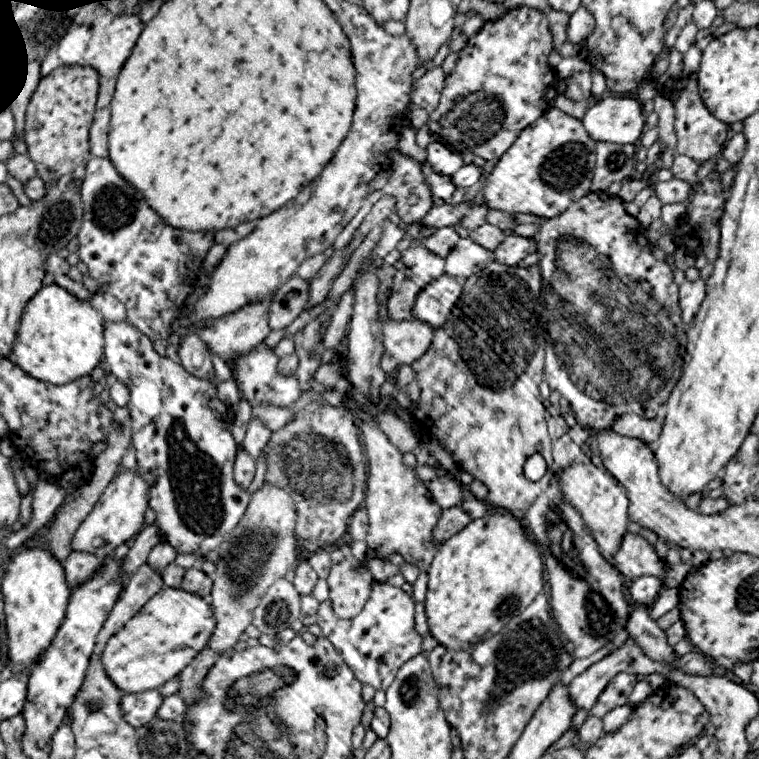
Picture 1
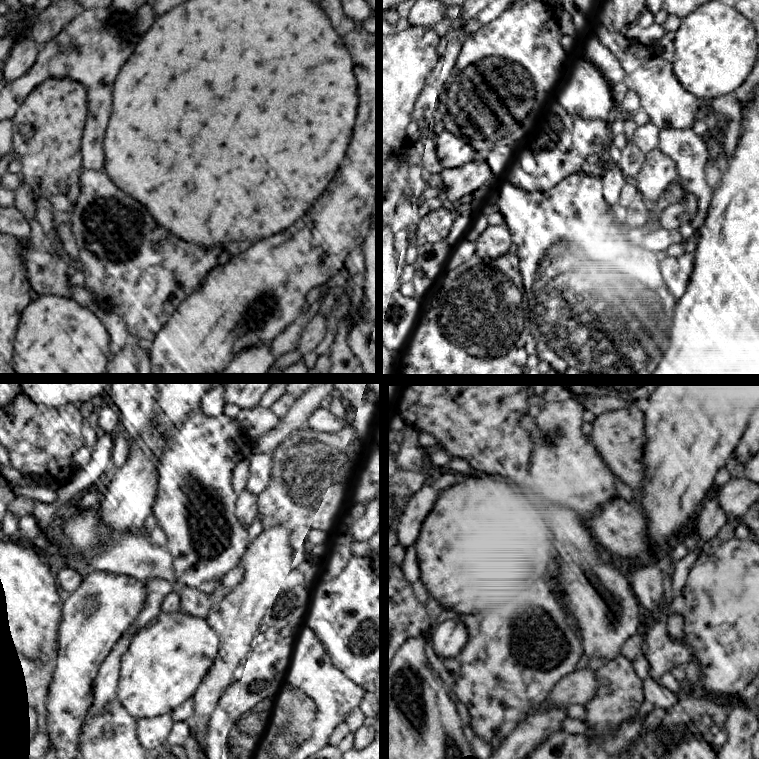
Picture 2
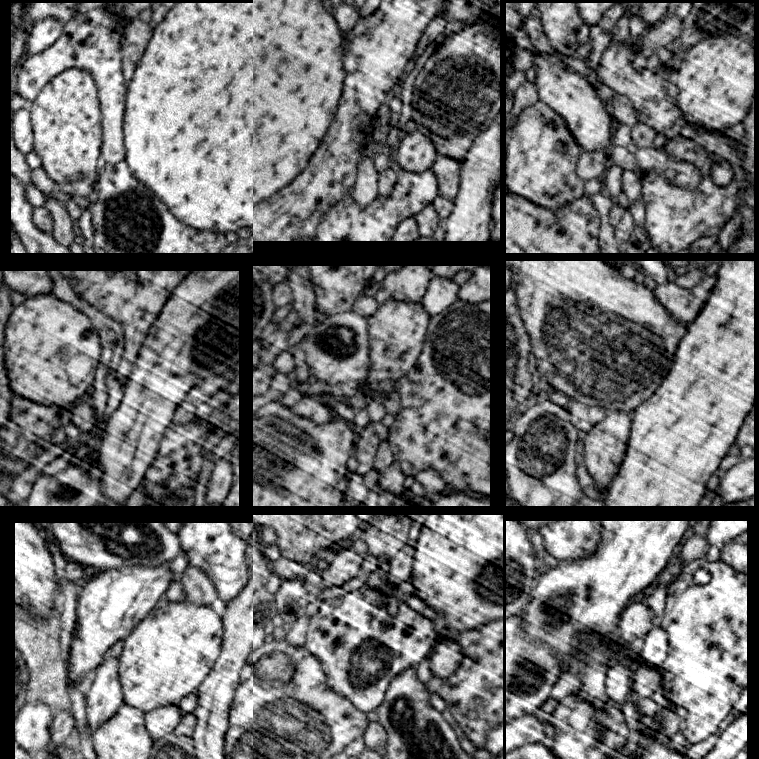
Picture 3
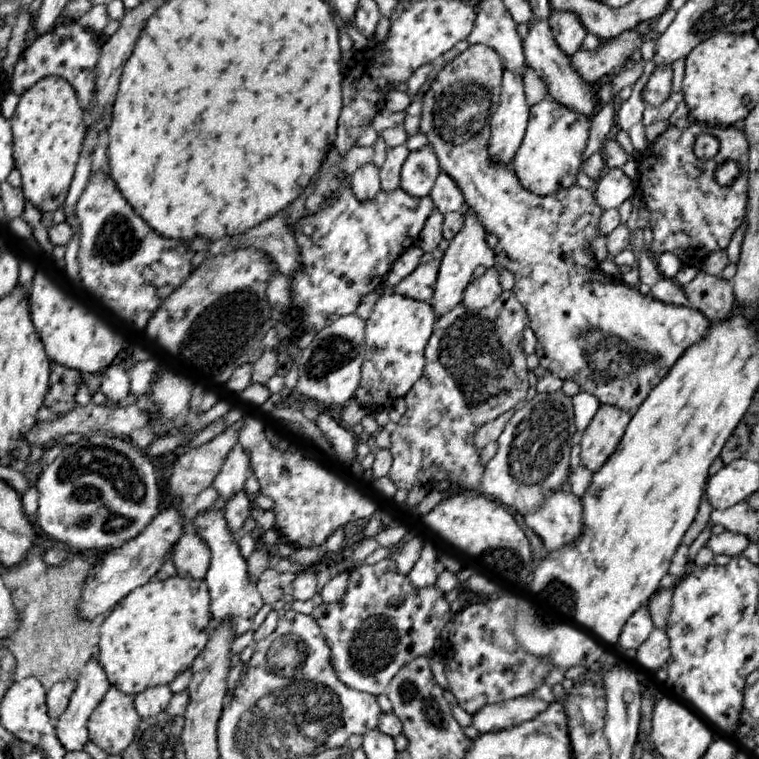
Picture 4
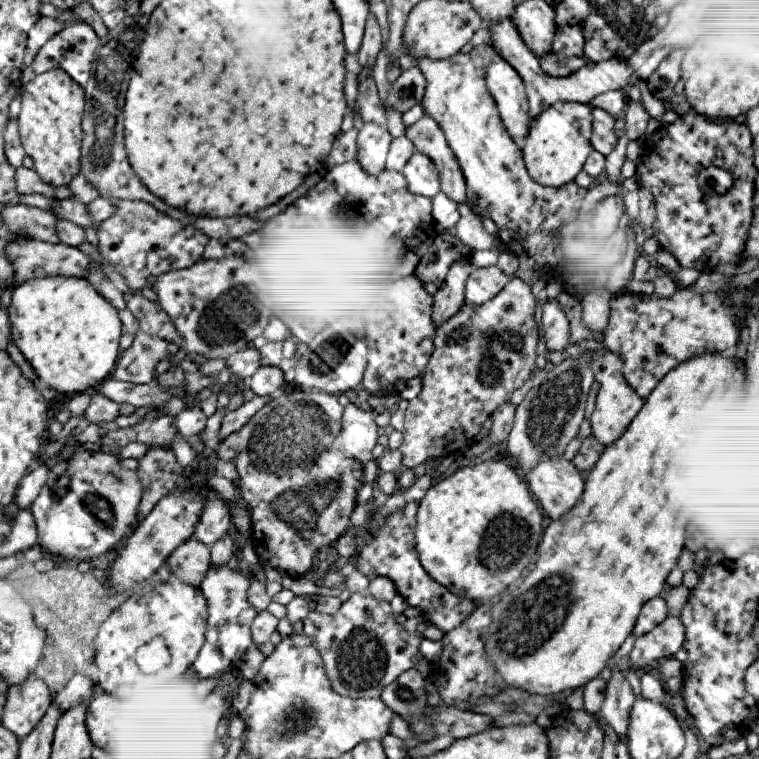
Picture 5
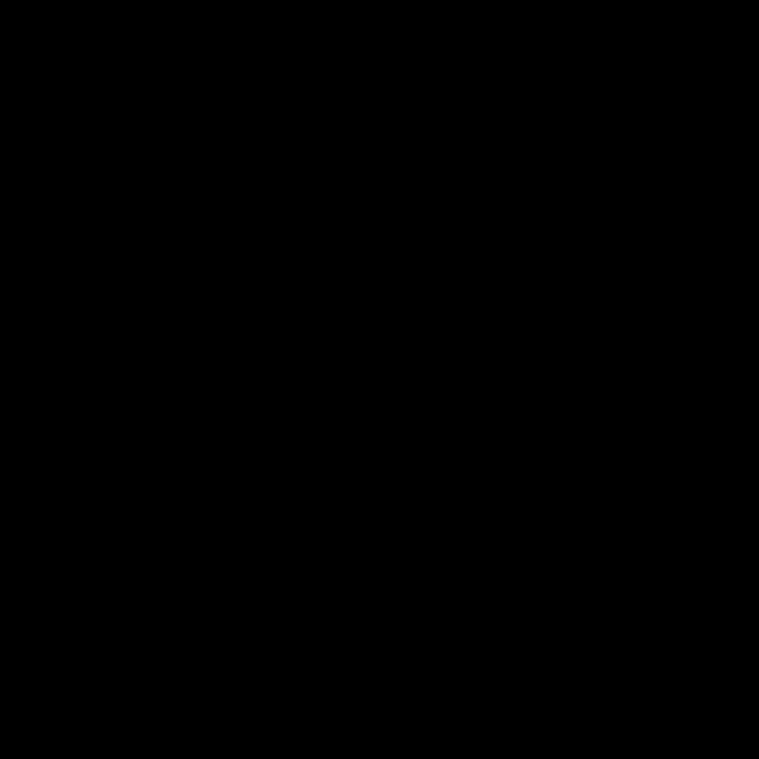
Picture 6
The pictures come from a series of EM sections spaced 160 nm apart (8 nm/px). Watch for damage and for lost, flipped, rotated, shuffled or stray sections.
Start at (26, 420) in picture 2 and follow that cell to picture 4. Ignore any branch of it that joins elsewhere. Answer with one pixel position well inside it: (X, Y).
(64, 383)

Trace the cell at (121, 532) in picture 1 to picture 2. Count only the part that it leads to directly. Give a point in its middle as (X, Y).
(245, 302)

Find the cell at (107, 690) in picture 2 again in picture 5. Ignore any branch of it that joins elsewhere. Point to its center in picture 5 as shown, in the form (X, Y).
(71, 741)

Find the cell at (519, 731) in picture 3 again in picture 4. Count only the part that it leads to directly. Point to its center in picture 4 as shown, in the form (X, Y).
(502, 715)

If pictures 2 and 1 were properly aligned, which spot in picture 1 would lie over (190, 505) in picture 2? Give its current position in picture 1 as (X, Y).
(187, 484)

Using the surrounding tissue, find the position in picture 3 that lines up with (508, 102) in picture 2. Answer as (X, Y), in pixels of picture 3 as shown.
(474, 100)

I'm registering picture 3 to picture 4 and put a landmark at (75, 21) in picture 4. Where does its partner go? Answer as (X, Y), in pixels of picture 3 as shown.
(90, 17)

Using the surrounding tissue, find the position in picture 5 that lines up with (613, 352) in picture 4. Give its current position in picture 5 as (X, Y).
(619, 343)

